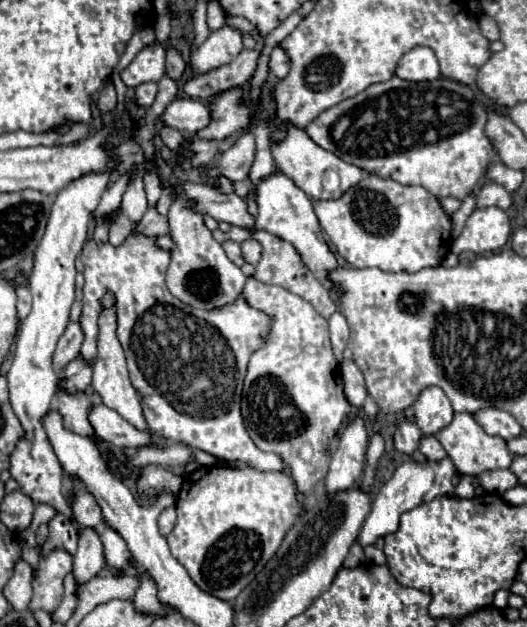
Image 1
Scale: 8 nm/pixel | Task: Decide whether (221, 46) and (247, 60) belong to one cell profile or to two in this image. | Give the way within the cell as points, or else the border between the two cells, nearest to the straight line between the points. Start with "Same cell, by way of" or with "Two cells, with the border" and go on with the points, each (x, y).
Two cells, with the border (197, 74), (206, 74), (211, 70), (216, 70), (221, 66), (225, 66), (225, 64), (229, 64), (239, 55), (239, 52), (243, 51), (244, 47)

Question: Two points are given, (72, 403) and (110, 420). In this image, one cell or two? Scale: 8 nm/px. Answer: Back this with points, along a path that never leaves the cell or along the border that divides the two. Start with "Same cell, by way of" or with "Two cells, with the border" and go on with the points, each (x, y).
Two cells, with the border (94, 438), (94, 430), (91, 424), (89, 424), (89, 419), (87, 418), (87, 416), (89, 410), (91, 410), (91, 406), (93, 406), (95, 401)

